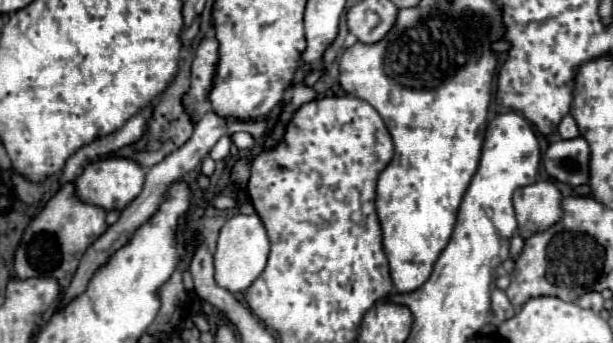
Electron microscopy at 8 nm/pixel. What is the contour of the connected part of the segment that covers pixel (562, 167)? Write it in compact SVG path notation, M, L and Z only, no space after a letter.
M582 136L550 144L542 162L544 170L558 182L582 186L590 180L590 148Z

